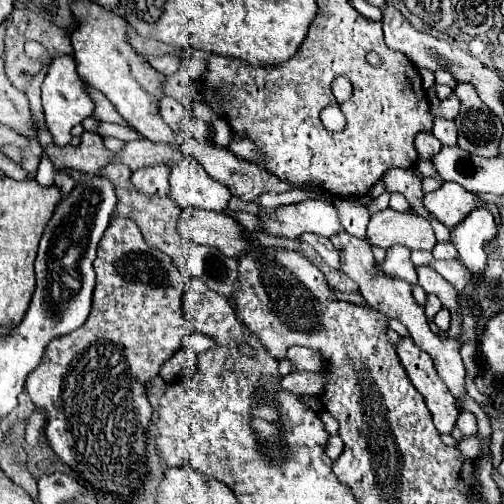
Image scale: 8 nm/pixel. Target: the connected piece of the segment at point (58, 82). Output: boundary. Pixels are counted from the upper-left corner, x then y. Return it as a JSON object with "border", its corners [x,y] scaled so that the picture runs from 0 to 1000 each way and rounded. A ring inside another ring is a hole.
{"border":[[[115,111],[99,123],[99,135],[95,135],[91,155],[83,163],[83,210],[87,210],[95,258],[107,274],[107,286],[119,290],[119,294],[139,286],[143,254],[151,246],[163,246],[167,234],[183,230],[187,206],[167,179],[167,163],[159,159],[159,151],[151,143],[151,127],[147,127],[143,111]]]}

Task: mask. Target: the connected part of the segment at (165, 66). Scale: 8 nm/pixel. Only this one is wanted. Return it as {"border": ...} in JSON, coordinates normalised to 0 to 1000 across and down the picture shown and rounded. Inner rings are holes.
{"border":[[[317,111],[317,115],[298,115],[298,131],[306,131],[325,151],[341,151],[357,135],[357,119],[349,111]]]}

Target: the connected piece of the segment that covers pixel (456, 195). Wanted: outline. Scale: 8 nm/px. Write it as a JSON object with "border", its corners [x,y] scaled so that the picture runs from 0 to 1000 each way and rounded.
{"border":[[[881,361],[881,369],[865,381],[849,381],[837,393],[845,417],[889,452],[909,448],[940,413],[960,409],[956,397],[948,397],[937,381],[925,381],[909,365]]]}

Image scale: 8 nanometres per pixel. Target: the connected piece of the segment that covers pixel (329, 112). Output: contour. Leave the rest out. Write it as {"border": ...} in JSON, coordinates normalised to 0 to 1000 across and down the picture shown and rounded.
{"border":[[[667,206],[643,214],[635,234],[639,234],[643,254],[655,258],[655,262],[675,262],[683,254],[683,246],[687,246],[687,234],[683,234],[683,226],[675,222],[675,214]]]}

